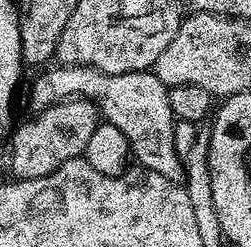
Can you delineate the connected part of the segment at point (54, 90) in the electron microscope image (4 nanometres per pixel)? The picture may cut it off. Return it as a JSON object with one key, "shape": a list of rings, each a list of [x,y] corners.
{"shape":[[[50,65],[34,79],[30,87],[31,112],[37,113],[56,105],[61,99],[81,97],[96,103],[105,122],[111,123],[127,138],[133,162],[139,167],[146,167],[168,181],[182,183],[186,177],[186,164],[176,153],[172,138],[174,114],[172,105],[168,105],[168,88],[154,75],[153,70],[133,71],[109,75],[94,67],[67,67]]]}

